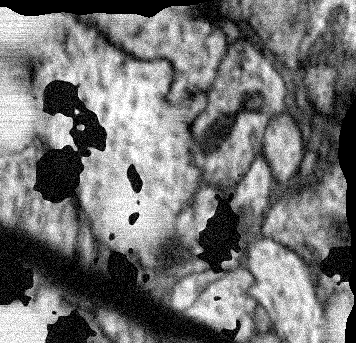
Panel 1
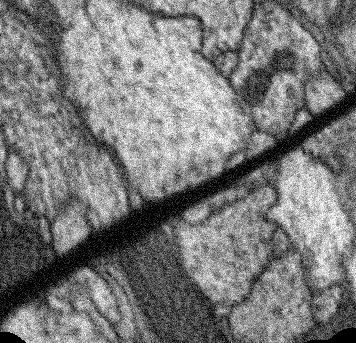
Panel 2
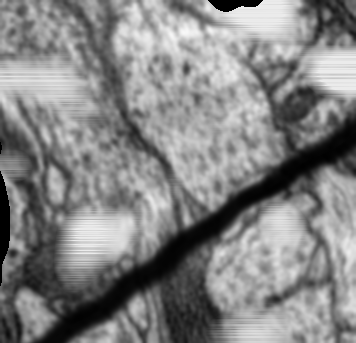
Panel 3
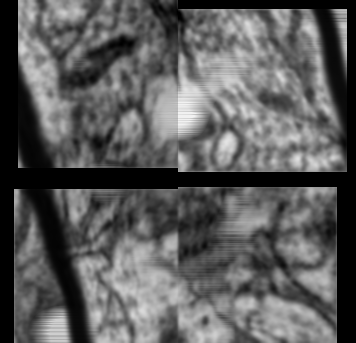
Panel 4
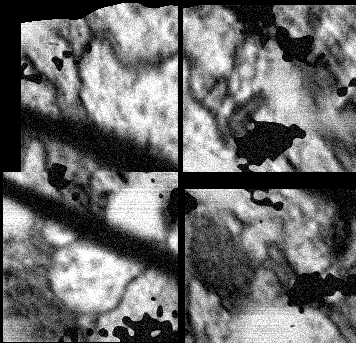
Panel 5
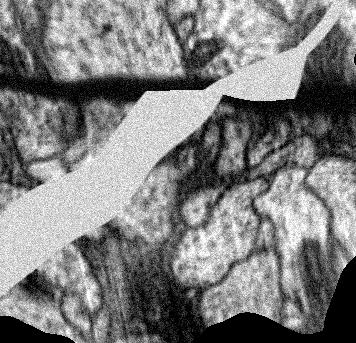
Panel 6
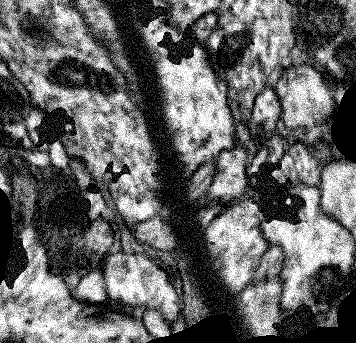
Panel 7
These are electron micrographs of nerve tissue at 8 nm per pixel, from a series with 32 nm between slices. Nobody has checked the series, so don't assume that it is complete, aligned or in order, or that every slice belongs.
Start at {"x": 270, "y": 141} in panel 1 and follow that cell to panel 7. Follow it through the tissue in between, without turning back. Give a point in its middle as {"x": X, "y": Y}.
{"x": 307, "y": 104}

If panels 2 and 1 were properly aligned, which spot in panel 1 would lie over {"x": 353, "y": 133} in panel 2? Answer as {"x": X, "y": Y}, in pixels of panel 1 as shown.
{"x": 324, "y": 219}

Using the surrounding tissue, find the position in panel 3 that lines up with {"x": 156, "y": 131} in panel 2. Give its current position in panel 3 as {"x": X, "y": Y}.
{"x": 198, "y": 141}

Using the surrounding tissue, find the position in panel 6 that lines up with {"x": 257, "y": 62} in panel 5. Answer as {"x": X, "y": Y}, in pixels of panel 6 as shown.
{"x": 221, "y": 10}

